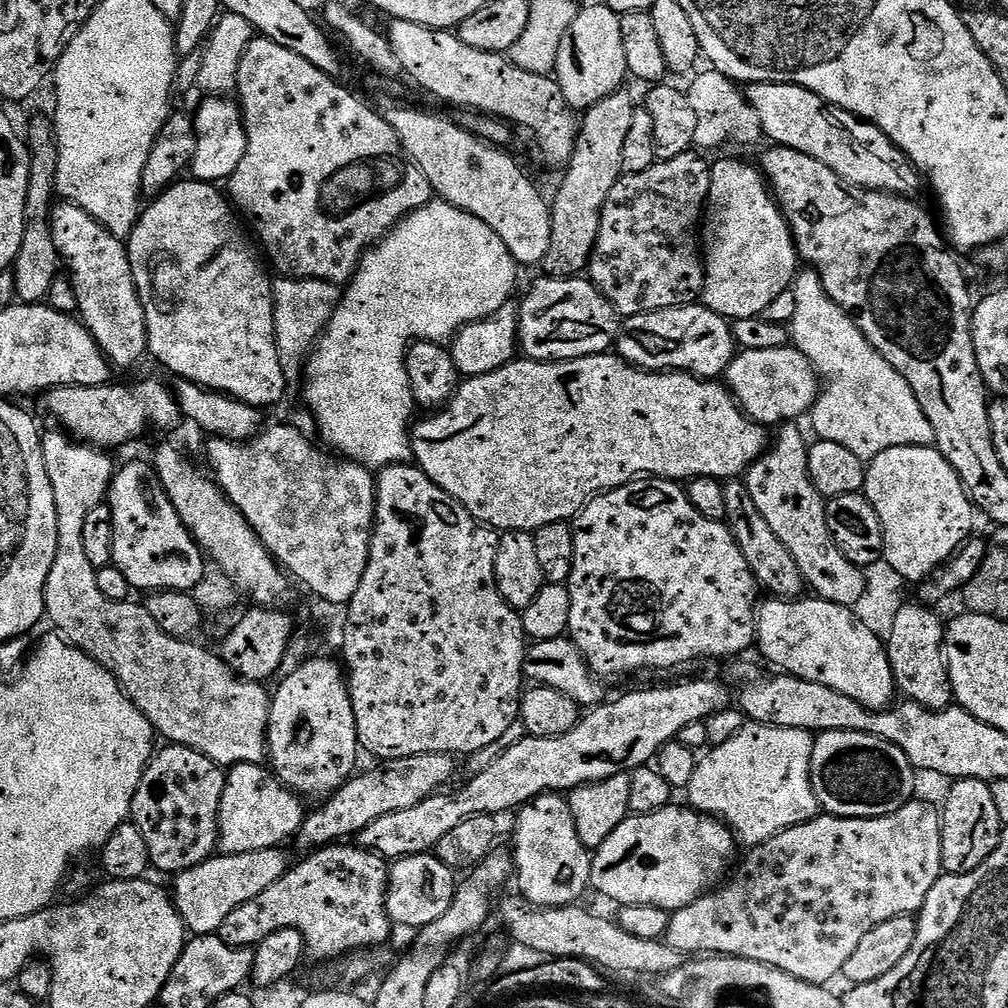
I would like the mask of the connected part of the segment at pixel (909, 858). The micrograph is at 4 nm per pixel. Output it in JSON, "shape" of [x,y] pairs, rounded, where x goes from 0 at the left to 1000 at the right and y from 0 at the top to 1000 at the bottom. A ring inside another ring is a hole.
{"shape":[[[912,792],[897,798],[891,805],[882,810],[872,810],[866,813],[838,813],[835,810],[823,810],[814,808],[810,813],[793,817],[787,821],[781,821],[771,829],[766,829],[760,835],[749,838],[746,845],[734,857],[734,862],[730,865],[726,877],[719,876],[709,883],[691,891],[688,897],[680,901],[673,901],[663,910],[663,927],[661,936],[670,942],[686,946],[709,946],[711,949],[731,948],[732,950],[744,950],[748,954],[756,954],[760,958],[768,958],[780,966],[784,966],[793,972],[799,972],[805,976],[820,977],[821,972],[828,968],[832,969],[836,965],[839,953],[843,946],[847,946],[847,941],[851,939],[851,935],[867,919],[875,919],[875,915],[883,915],[883,911],[892,909],[905,909],[912,906],[913,900],[919,895],[919,887],[933,872],[937,856],[935,855],[935,831],[933,830],[933,807],[930,799],[916,798]]]}

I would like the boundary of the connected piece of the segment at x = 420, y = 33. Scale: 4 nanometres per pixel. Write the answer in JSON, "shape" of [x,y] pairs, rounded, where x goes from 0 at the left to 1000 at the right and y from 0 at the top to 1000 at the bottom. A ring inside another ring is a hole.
{"shape":[[[389,20],[383,28],[383,35],[389,44],[391,54],[395,54],[395,62],[399,62],[401,75],[409,78],[417,87],[422,87],[429,95],[441,99],[444,103],[453,103],[456,109],[467,109],[473,113],[491,115],[513,128],[521,127],[532,134],[532,143],[544,163],[563,164],[571,149],[571,132],[573,119],[568,108],[564,107],[558,93],[556,84],[547,74],[536,74],[515,68],[503,55],[482,50],[470,50],[470,46],[462,46],[455,35],[448,30],[424,28],[411,22]]]}

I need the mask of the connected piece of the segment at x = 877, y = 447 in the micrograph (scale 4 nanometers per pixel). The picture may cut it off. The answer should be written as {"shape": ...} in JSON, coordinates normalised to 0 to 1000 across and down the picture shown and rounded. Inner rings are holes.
{"shape":[[[798,266],[791,271],[786,287],[789,290],[789,309],[784,320],[785,340],[810,364],[810,371],[815,378],[815,388],[806,402],[804,418],[813,436],[819,438],[831,438],[831,442],[839,442],[839,446],[851,450],[858,458],[864,458],[875,446],[883,446],[891,442],[911,442],[919,444],[928,441],[927,423],[923,423],[919,411],[915,411],[915,403],[911,403],[911,395],[907,395],[907,387],[867,347],[867,343],[855,331],[848,316],[833,306],[818,290],[814,276],[809,267]]]}

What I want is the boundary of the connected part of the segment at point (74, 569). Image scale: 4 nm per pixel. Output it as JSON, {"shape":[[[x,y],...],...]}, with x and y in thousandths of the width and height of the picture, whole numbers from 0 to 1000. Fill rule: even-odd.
{"shape":[[[45,428],[42,433],[46,470],[54,486],[54,502],[58,510],[58,550],[54,550],[54,562],[44,582],[44,597],[48,601],[69,601],[75,595],[99,590],[95,564],[89,554],[85,554],[85,545],[81,542],[81,522],[85,522],[85,510],[106,497],[113,459],[106,447],[76,438],[63,428],[55,428]]]}

